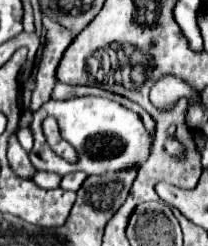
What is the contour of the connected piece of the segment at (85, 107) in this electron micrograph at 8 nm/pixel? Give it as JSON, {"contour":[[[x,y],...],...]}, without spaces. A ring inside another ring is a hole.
{"contour":[[[83,96],[83,98],[71,98],[71,100],[49,100],[47,104],[43,104],[31,120],[31,128],[33,128],[33,136],[35,136],[35,148],[31,150],[31,162],[37,170],[45,170],[45,172],[57,172],[61,176],[75,172],[75,170],[83,170],[85,174],[103,174],[103,172],[115,172],[115,170],[123,170],[123,168],[131,168],[135,164],[143,164],[149,158],[151,152],[151,142],[153,142],[153,134],[149,134],[141,122],[141,118],[123,108],[121,104],[107,100],[107,98],[93,98],[93,96]],[[47,116],[55,116],[61,128],[61,136],[79,152],[79,162],[69,164],[67,160],[63,160],[61,156],[57,156],[43,134],[41,122]]]}

